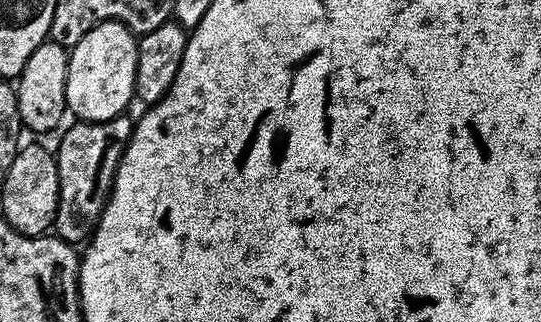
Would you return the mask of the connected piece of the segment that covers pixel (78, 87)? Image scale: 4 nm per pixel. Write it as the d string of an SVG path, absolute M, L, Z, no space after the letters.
M101 21L69 50L66 108L80 121L110 121L123 116L135 100L138 37L119 21Z

